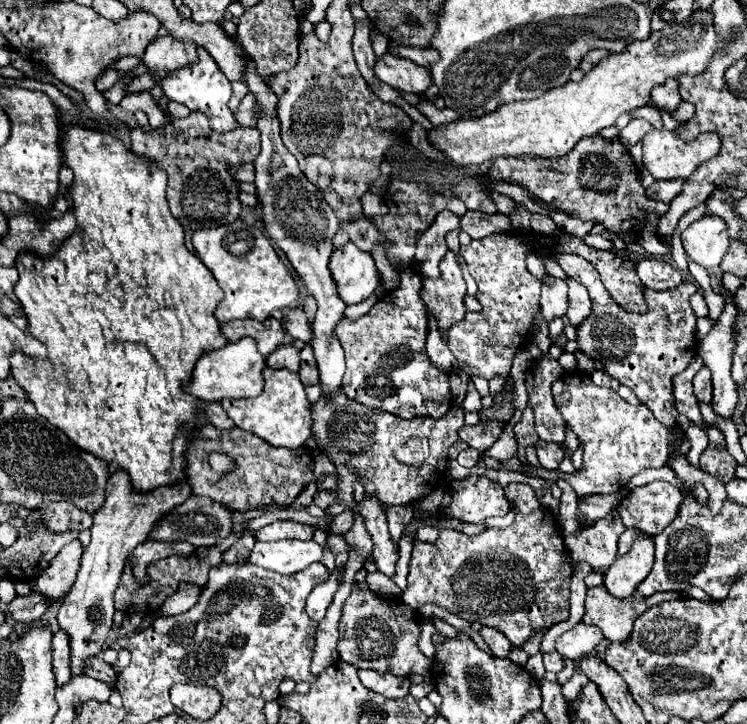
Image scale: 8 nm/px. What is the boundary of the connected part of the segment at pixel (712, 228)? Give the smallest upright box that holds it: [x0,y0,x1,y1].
[681,216,729,268]

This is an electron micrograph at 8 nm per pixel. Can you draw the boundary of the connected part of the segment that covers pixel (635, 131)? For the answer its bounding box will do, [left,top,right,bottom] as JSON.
[619,120,651,148]

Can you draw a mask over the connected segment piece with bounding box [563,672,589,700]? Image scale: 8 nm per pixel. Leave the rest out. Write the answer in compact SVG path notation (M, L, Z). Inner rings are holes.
M575 672L575 676L563 686L563 696L565 696L567 700L575 700L575 698L579 696L581 688L583 688L587 682L589 682L589 680L587 680L587 676L583 676L583 672Z

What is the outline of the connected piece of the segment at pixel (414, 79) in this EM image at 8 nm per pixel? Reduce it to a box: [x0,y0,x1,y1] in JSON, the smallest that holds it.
[373,52,431,94]

